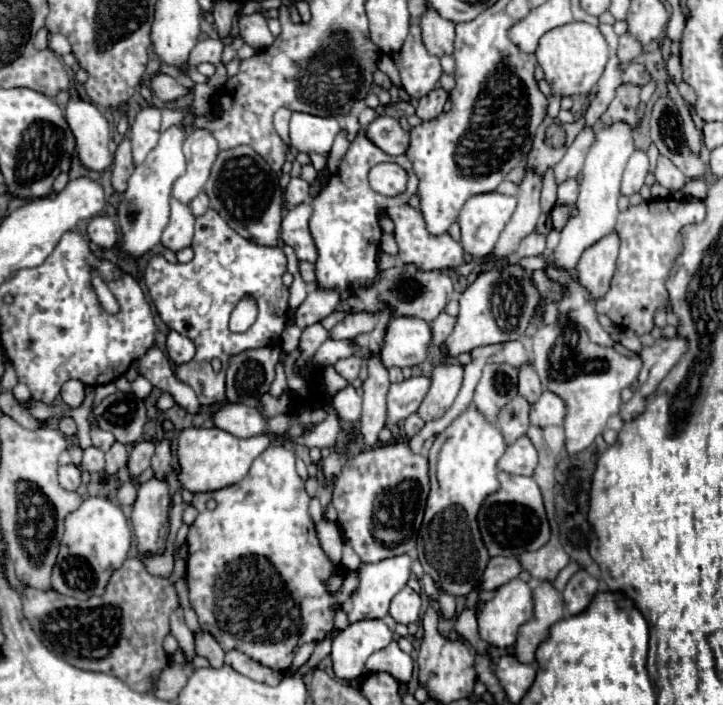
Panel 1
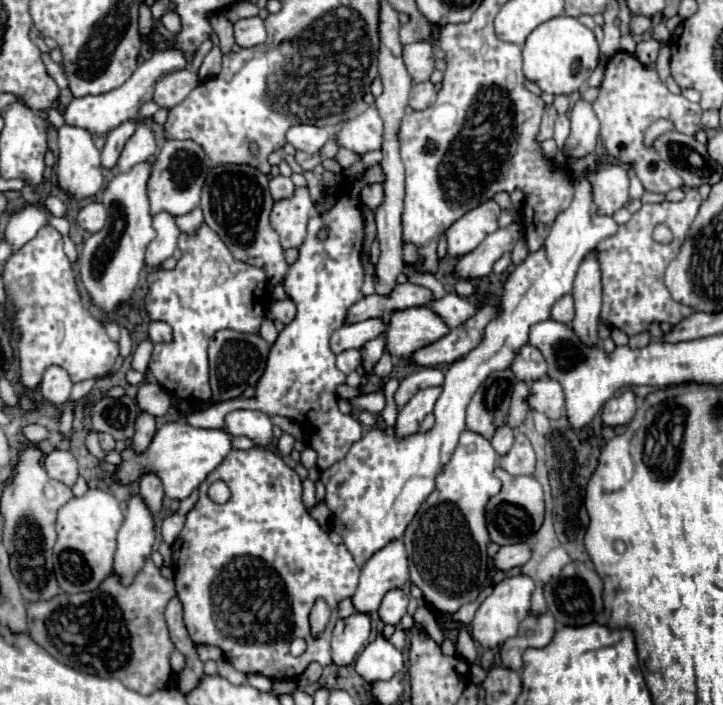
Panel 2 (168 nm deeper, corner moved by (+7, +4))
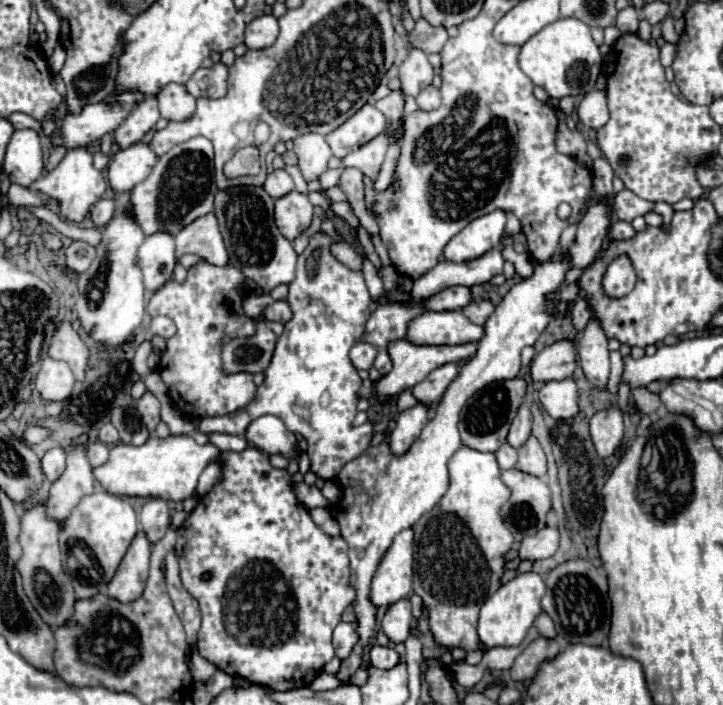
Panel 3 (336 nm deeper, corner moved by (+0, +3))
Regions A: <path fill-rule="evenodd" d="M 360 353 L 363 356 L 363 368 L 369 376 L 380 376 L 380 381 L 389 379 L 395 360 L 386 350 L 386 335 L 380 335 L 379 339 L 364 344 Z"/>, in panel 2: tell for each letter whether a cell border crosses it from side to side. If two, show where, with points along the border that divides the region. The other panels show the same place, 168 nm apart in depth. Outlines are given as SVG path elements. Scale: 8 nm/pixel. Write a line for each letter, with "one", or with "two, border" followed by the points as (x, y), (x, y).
A: two, border (385, 349), (372, 365), (373, 375)

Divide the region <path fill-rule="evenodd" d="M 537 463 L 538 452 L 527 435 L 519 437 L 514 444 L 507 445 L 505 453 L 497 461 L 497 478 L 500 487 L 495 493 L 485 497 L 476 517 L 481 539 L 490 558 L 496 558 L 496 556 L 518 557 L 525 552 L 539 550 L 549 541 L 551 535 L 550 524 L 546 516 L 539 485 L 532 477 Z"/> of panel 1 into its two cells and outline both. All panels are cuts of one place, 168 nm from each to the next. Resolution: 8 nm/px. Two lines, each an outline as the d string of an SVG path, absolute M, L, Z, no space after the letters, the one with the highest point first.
M523 435L506 446L505 453L497 461L497 469L513 475L532 476L537 463L538 452L531 439Z
M498 471L500 487L485 497L476 517L480 536L490 558L518 557L539 550L551 535L539 485L532 476L513 475Z

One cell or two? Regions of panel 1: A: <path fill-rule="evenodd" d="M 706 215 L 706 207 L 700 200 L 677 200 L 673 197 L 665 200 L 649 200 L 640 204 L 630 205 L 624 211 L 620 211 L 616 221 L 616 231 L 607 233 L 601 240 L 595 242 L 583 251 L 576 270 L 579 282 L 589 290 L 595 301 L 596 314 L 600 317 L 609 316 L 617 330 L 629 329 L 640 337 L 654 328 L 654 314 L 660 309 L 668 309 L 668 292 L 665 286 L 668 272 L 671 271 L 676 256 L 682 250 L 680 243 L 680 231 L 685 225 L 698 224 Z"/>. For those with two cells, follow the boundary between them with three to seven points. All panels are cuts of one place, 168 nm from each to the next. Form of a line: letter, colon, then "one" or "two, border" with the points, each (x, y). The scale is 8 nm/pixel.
A: two, border (617, 231), (620, 245), (615, 260), (614, 272), (607, 290), (595, 302)

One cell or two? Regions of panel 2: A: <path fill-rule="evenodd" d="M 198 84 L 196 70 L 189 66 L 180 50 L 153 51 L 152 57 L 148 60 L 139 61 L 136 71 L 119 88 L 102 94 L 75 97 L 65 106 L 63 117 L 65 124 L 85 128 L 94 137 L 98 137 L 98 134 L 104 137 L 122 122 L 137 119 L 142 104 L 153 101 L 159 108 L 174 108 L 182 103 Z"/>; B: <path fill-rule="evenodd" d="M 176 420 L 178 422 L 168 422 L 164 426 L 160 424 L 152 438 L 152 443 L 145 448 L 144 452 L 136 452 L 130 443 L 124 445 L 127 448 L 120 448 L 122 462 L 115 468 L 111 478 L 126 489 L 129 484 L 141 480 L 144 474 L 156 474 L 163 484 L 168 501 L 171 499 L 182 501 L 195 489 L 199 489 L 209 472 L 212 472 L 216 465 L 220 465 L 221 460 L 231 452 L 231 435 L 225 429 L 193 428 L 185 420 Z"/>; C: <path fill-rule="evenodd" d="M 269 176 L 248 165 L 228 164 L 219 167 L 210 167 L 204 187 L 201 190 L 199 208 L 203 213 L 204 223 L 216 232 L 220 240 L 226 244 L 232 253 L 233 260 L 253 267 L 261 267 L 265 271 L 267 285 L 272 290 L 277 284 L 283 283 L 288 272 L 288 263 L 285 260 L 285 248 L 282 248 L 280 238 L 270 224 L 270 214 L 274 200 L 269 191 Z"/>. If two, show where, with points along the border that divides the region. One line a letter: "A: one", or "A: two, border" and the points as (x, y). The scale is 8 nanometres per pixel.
A: two, border (190, 66), (168, 73), (154, 87), (152, 93), (153, 100)
B: one
C: one

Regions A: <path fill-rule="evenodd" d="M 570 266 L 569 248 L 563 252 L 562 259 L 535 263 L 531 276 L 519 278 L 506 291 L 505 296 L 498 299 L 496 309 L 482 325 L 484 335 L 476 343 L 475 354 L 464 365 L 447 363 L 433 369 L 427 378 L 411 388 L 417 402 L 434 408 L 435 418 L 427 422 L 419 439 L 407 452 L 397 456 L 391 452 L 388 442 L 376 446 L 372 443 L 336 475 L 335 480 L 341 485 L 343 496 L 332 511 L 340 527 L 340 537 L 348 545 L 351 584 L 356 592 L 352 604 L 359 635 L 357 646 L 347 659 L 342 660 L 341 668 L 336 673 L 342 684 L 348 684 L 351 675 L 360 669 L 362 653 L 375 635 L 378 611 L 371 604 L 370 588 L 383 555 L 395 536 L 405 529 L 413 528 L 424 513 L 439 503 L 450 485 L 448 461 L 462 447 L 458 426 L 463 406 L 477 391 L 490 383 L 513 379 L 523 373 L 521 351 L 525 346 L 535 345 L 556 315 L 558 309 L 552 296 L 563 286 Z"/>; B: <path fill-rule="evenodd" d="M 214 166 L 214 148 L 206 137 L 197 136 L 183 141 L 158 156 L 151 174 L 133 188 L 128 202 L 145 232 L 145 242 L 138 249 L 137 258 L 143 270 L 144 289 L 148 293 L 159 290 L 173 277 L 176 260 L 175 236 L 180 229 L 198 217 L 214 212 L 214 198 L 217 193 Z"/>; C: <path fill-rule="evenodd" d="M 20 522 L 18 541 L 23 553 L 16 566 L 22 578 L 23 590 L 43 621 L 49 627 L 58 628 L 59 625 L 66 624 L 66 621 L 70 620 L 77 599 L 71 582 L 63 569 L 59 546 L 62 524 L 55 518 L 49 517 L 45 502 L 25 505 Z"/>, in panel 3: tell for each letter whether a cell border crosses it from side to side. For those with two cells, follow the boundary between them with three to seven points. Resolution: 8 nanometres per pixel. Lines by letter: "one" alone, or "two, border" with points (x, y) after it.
A: two, border (459, 365), (453, 380), (446, 387), (442, 397), (433, 406)
B: two, border (146, 236), (157, 231), (168, 231), (173, 236)
C: one

